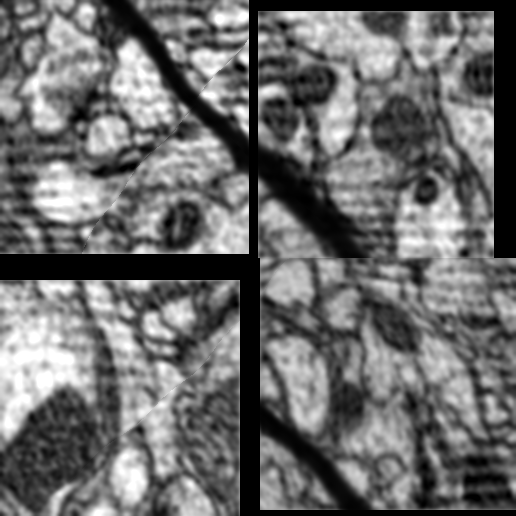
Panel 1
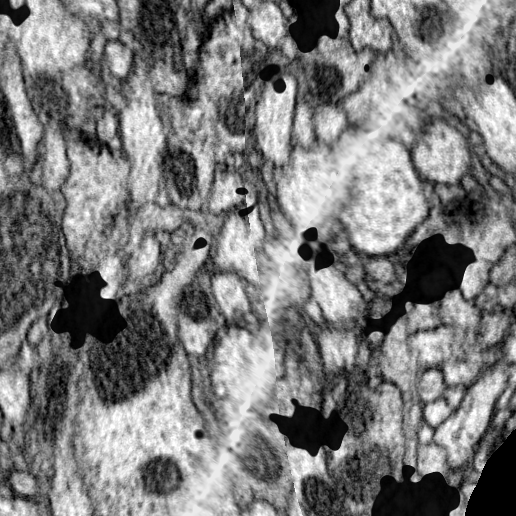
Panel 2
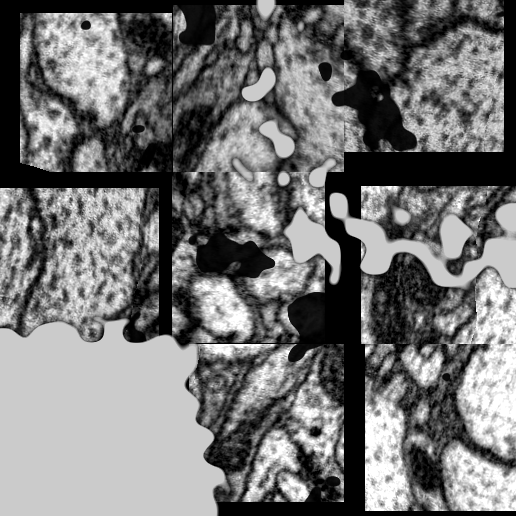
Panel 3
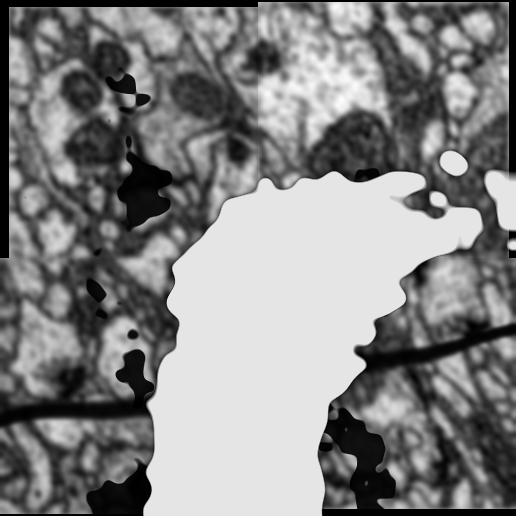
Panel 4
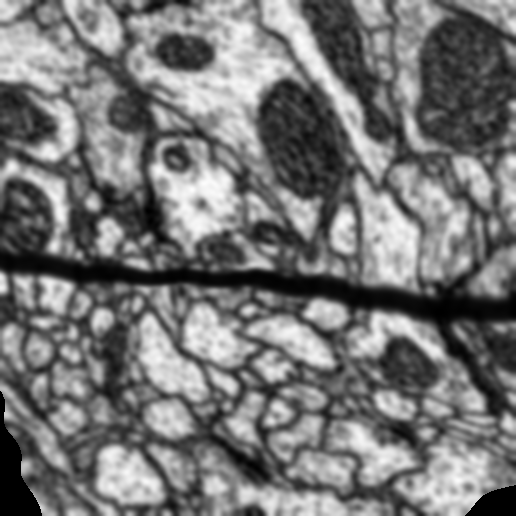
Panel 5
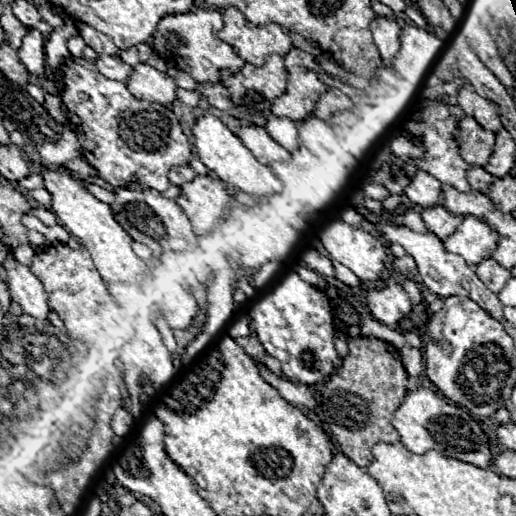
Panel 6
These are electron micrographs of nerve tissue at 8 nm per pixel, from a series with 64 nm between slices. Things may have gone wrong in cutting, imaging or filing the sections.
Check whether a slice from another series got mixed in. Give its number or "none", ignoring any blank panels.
3

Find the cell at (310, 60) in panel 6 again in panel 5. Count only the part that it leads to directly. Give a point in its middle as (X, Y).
(281, 412)

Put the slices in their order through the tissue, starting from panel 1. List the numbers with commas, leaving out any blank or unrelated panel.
1, 4, 2, 6, 5

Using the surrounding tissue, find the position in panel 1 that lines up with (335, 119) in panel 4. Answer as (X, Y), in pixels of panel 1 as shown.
(34, 407)

